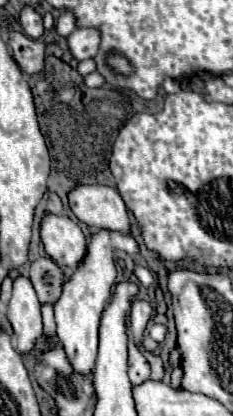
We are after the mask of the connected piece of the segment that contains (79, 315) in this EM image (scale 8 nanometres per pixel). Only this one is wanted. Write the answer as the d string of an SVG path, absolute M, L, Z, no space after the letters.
M93 231L93 237L87 245L87 257L75 269L73 277L63 287L63 297L55 303L55 321L57 321L57 337L63 345L69 363L79 375L89 375L95 367L97 357L97 337L99 337L99 317L103 313L103 305L107 305L107 297L111 297L111 285L117 281L113 252L122 250L129 254L139 253L137 241L133 237L123 237L121 233Z

